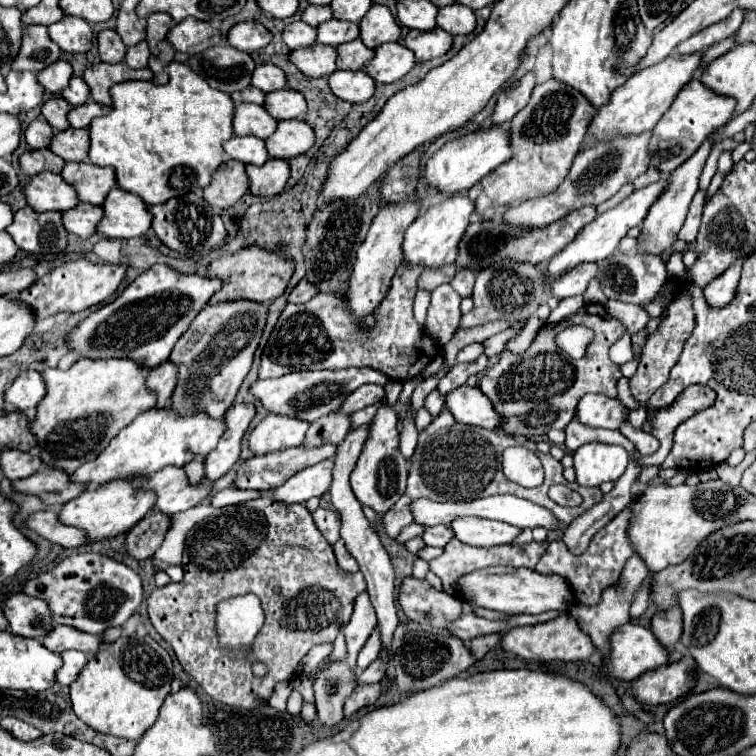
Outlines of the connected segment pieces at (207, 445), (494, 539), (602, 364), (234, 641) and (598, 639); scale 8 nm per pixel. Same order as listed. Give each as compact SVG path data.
M150 408L142 412L130 426L126 426L110 446L92 462L82 464L74 474L74 482L90 482L90 484L104 484L114 478L126 476L148 476L152 472L162 470L164 466L186 466L196 456L206 458L210 450L218 444L226 430L224 418L210 418L206 412L196 414L178 414L174 408Z
M456 518L450 528L454 530L456 538L470 546L490 548L500 544L512 544L514 538L522 532L516 526L508 526L506 522L486 520L486 518Z
M600 304L584 306L574 316L570 316L568 322L584 324L596 332L596 338L584 358L572 360L556 348L554 334L558 332L558 324L566 324L566 320L562 320L544 326L524 354L516 356L504 350L500 354L500 360L480 380L480 390L502 414L504 432L524 434L528 438L542 436L552 428L566 428L566 424L574 420L578 398L582 398L584 394L594 392L606 394L610 398L616 396L616 382L622 378L622 372L618 364L610 362L608 350L618 338L622 338L622 334L626 334L626 326L622 326L618 318L610 316Z
M256 594L228 598L216 606L216 632L222 648L242 650L252 646L262 622L264 614Z
M632 554L630 560L626 562L624 570L622 570L622 578L618 578L618 584L614 584L614 586L610 586L610 588L606 588L606 590L602 592L602 600L598 602L598 606L582 606L582 604L570 606L568 614L574 616L574 618L578 620L578 624L582 626L582 630L590 634L590 638L592 638L594 646L598 648L602 660L610 654L610 634L612 634L618 626L630 622L630 604L632 604L634 592L640 588L642 580L644 580L646 576L648 576L646 562L642 562L642 558L640 558L638 554Z

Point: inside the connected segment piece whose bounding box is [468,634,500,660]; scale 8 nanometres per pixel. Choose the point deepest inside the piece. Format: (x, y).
(479, 646)

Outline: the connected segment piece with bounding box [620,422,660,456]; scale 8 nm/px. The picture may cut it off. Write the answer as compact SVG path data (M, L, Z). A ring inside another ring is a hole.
M624 422L622 426L620 426L620 432L638 448L638 452L642 454L642 456L646 456L646 454L654 454L656 450L658 450L658 446L660 446L660 442L650 434L650 432L644 432L644 430L634 430L634 428L630 428L628 426L628 422Z

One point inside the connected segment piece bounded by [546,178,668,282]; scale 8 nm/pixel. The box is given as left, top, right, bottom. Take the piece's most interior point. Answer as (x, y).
(600, 238)

